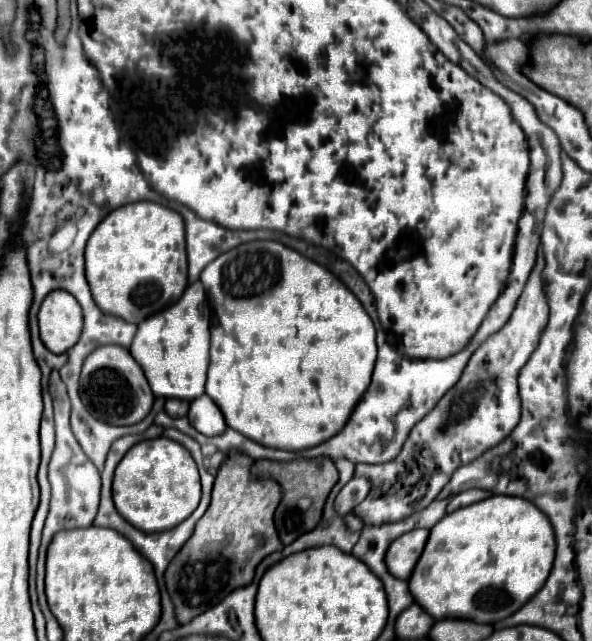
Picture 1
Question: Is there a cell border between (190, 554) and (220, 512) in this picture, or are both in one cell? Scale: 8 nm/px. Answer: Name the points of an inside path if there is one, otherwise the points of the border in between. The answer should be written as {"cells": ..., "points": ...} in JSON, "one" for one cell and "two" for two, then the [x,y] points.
{"cells":"one","points":[[204,527],[215,524],[223,517]]}

